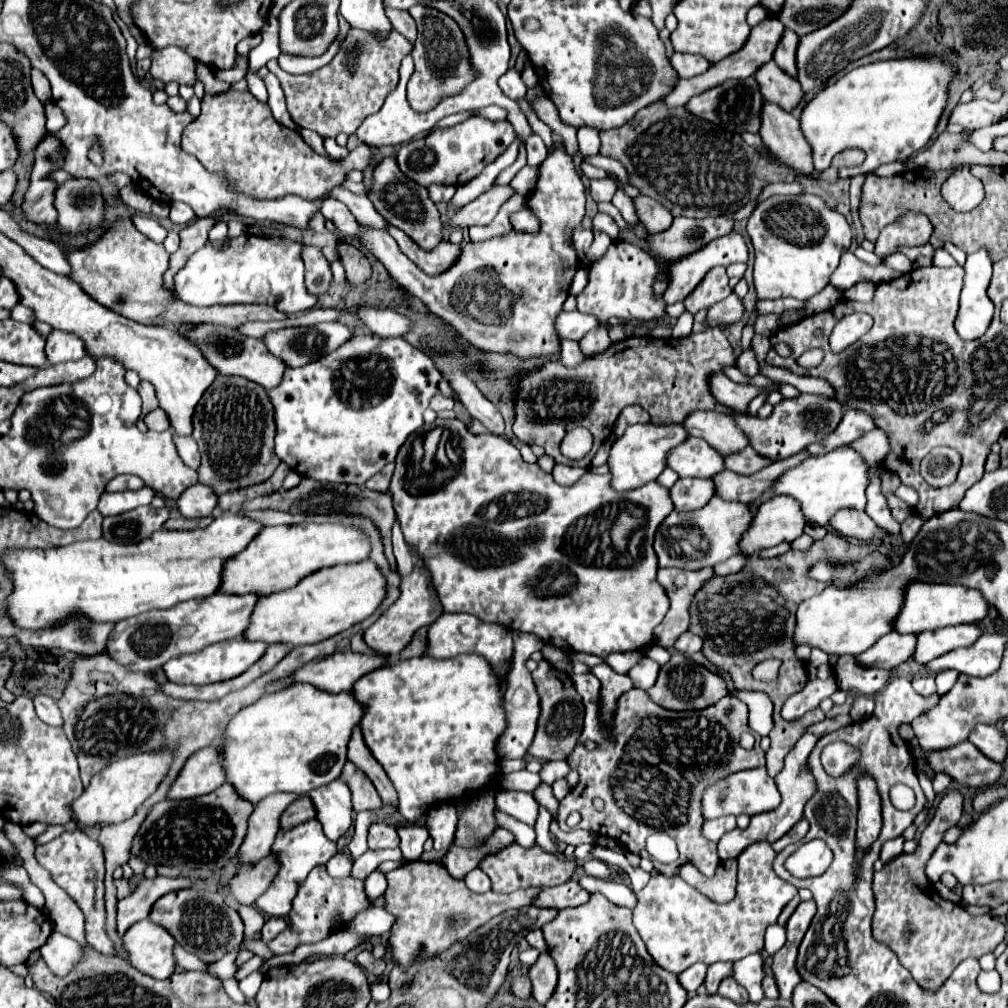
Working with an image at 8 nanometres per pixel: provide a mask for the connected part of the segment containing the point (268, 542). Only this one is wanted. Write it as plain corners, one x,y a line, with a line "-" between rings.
296,524
296,526
266,526
256,538
236,556
224,562
222,582
218,592
226,594
256,594
268,596
272,592
294,586
304,576
336,564
362,562
368,558
370,544
366,536
352,526
342,524

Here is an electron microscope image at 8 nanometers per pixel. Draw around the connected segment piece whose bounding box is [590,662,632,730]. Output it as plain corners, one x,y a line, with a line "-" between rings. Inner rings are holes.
598,664
590,670
602,684
600,688
600,718
604,718
604,730
608,730
608,726
614,726
614,712
616,712
616,702
620,698
620,694
624,694
626,690
632,688
632,680
624,674
616,674
610,666

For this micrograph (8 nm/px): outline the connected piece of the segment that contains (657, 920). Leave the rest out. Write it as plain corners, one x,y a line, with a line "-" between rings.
756,842
748,846
738,856
738,892
736,892
736,898
728,904
712,902
702,892
686,884
680,876
674,876
674,878
666,878
662,874
652,876
648,886
636,894
638,906
634,908
634,926
640,938
644,940
650,956
656,960
656,964
674,974
680,974
682,970
686,970
696,962
702,962
706,966
714,962
736,962
752,952
758,952
764,946
766,926
774,924
784,906
798,894
798,890
790,882
784,882
776,876
772,868
774,858
776,858
776,852
768,842

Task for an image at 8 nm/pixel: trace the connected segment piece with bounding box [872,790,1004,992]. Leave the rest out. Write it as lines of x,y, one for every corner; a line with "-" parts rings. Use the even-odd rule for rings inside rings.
958,790
944,792
932,820
928,822
928,826
924,828
924,832
920,836
920,844
918,844
916,852
900,854
892,862
884,864
884,868
874,874
874,882
872,882
872,890
874,890
874,898
876,898
876,910
874,910
874,918
872,918
872,936
896,952
898,960
906,966
906,970
910,970
912,978
924,990
934,990
934,992
950,978
950,974
954,972
954,968
960,962
964,962
966,958
980,958
988,952
994,952
994,948
1004,940
1004,924
1000,924
998,920
994,920
988,914
986,916
970,916
958,904
942,900
940,894
934,890
934,886
928,882
928,878
924,876
924,864
932,856
936,846
940,844
944,832
950,826
958,824
960,816
962,816
962,800
964,800
962,792
958,792

